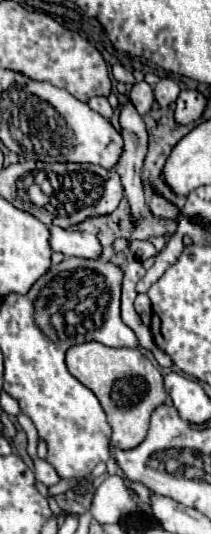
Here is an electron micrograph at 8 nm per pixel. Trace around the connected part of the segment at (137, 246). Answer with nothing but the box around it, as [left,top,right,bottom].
[130,241,158,261]

